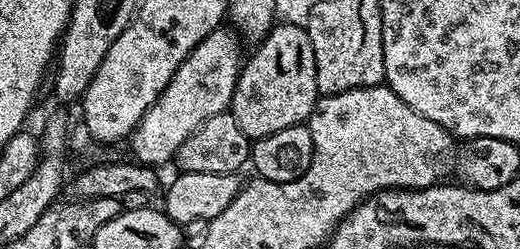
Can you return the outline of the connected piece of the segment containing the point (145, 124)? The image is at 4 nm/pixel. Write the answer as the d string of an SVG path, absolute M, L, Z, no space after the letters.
M219 27L190 52L184 63L180 63L166 90L159 95L156 103L152 103L152 107L148 107L128 138L128 146L134 152L132 157L137 164L159 167L165 161L173 162L180 151L180 143L184 143L192 131L212 119L212 115L229 110L238 77L242 74L242 48L244 42L233 28Z

